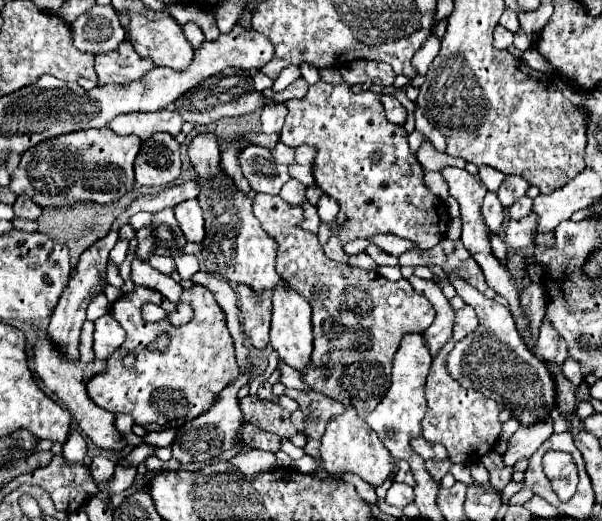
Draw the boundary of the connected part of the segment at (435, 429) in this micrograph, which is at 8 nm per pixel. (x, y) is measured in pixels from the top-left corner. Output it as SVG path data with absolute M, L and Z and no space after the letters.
M466 305L464 309L456 311L454 335L438 351L438 355L432 359L432 367L430 367L428 381L426 381L428 409L426 409L426 415L422 419L422 437L430 443L444 445L450 453L452 463L474 463L480 457L484 457L484 453L488 453L492 449L494 441L500 435L500 427L502 427L502 423L498 421L498 413L502 411L502 405L488 399L488 397L484 397L480 391L464 389L446 369L446 357L450 355L454 345L460 339L464 339L466 335L474 333L478 323L480 323L478 315L472 307Z

